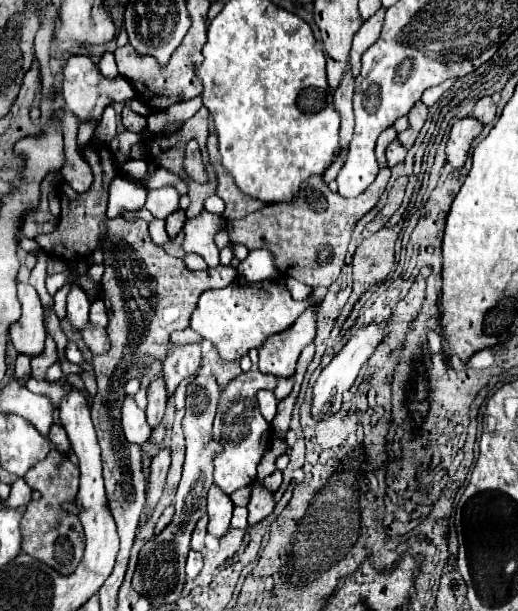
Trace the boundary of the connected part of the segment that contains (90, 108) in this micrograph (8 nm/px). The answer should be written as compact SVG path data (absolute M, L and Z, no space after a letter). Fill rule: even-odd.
M76 55L76 57L70 57L66 61L66 65L62 67L62 75L60 75L60 97L62 97L64 105L66 105L66 109L70 113L74 113L80 121L96 121L96 123L100 123L102 113L104 113L104 109L108 105L130 101L136 95L134 95L134 87L130 87L128 79L122 79L120 75L114 77L114 79L108 79L108 77L104 77L98 71L98 67L90 61L90 57Z

